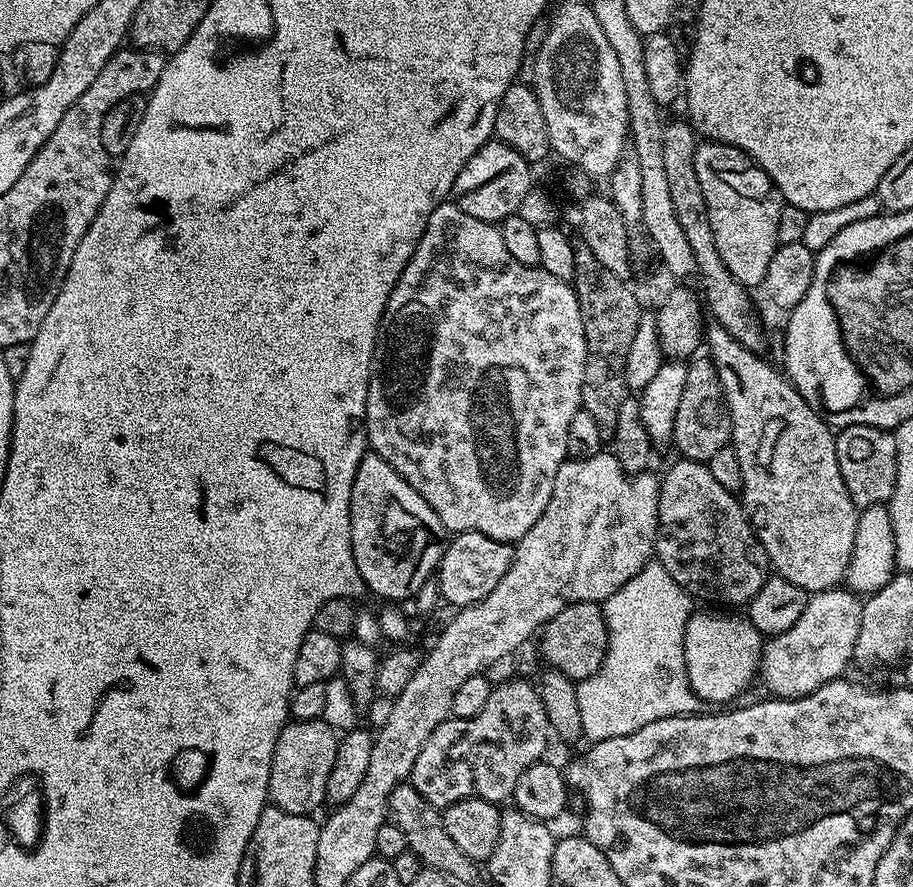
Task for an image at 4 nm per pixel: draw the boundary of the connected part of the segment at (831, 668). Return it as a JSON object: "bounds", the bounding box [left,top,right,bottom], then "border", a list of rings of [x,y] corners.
{"bounds":[759,587,862,700],"border":[[[847,587],[828,588],[809,595],[802,618],[782,634],[771,637],[760,653],[759,679],[773,697],[796,700],[799,696],[818,690],[823,684],[839,680],[854,660],[854,646],[858,642],[858,626],[862,626],[861,597]]]}

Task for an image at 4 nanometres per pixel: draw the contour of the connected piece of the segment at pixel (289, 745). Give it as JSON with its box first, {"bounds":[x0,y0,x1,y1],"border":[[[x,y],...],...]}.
{"bounds":[268,720,338,816],"border":[[[292,720],[285,724],[278,734],[278,742],[274,746],[274,758],[270,762],[270,782],[268,783],[268,798],[275,807],[286,810],[290,814],[303,816],[315,813],[319,804],[325,803],[326,778],[330,778],[330,770],[334,767],[334,754],[338,736],[334,729],[324,721]]]}

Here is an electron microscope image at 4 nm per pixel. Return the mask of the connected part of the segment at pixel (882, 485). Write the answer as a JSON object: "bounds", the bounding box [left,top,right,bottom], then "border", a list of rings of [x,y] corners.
{"bounds":[835,424,897,509],"border":[[[855,424],[837,433],[835,453],[847,493],[857,509],[883,505],[891,499],[897,478],[896,438],[891,431]]]}

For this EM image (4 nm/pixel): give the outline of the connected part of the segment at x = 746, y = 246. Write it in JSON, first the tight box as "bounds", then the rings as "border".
{"bounds":[694,140,786,288],"border":[[[716,140],[697,143],[694,174],[698,174],[706,197],[710,230],[714,230],[714,246],[718,246],[722,262],[745,288],[763,285],[770,258],[774,258],[779,245],[779,214],[786,205],[772,179],[745,152]]]}

